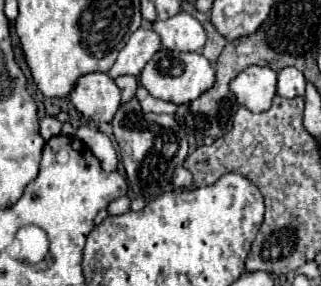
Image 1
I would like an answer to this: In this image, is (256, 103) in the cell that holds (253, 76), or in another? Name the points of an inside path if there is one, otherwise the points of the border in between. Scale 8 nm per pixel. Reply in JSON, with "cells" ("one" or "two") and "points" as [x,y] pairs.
{"cells":"one","points":[[251,90]]}

